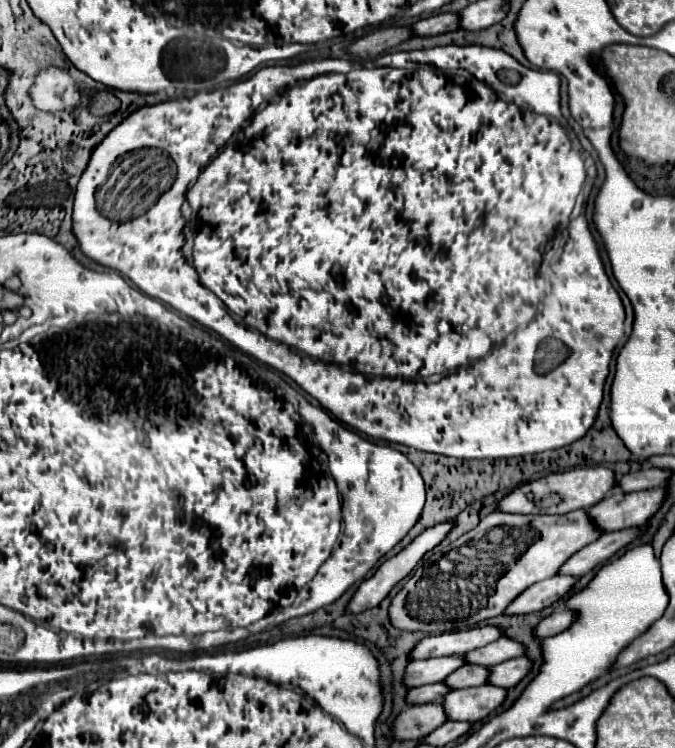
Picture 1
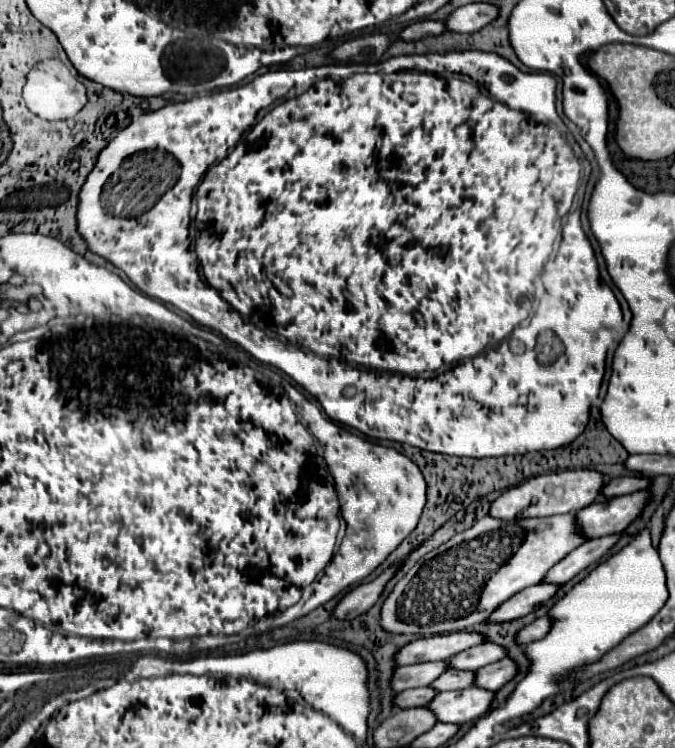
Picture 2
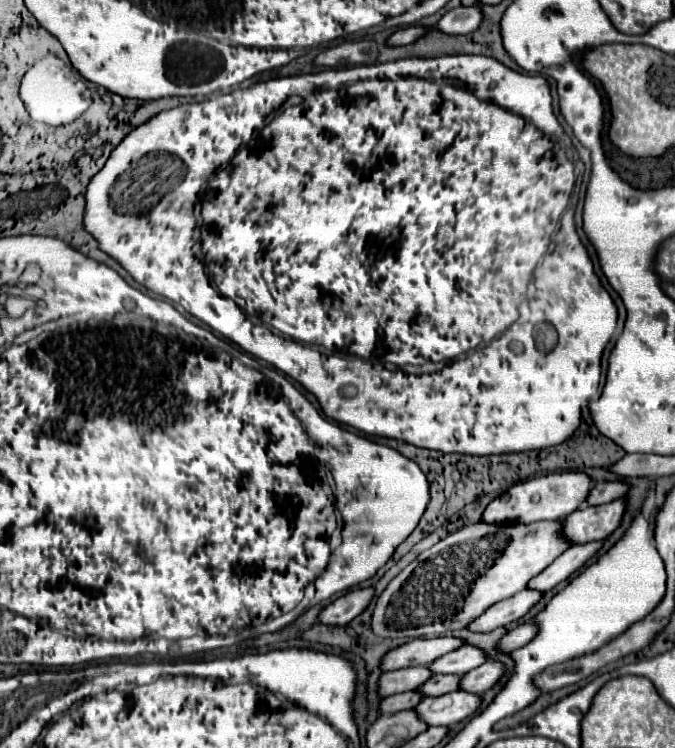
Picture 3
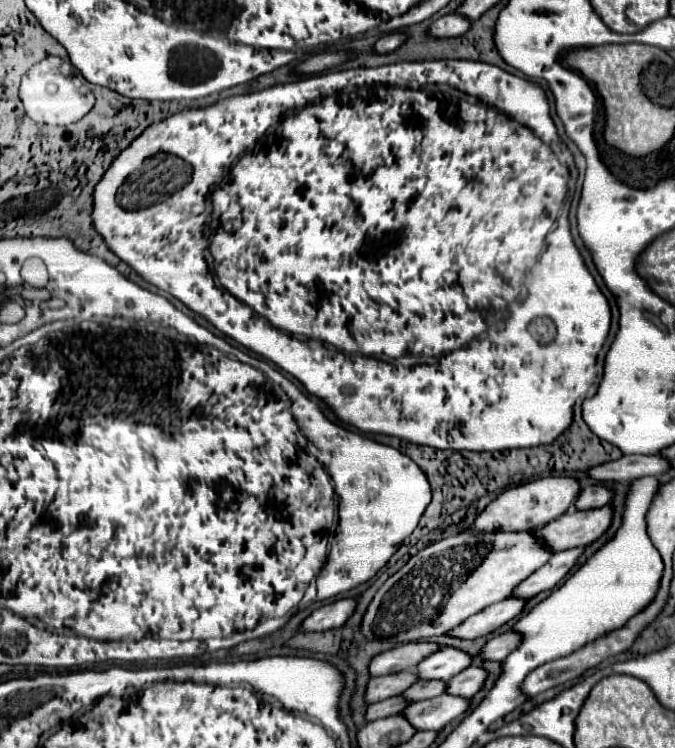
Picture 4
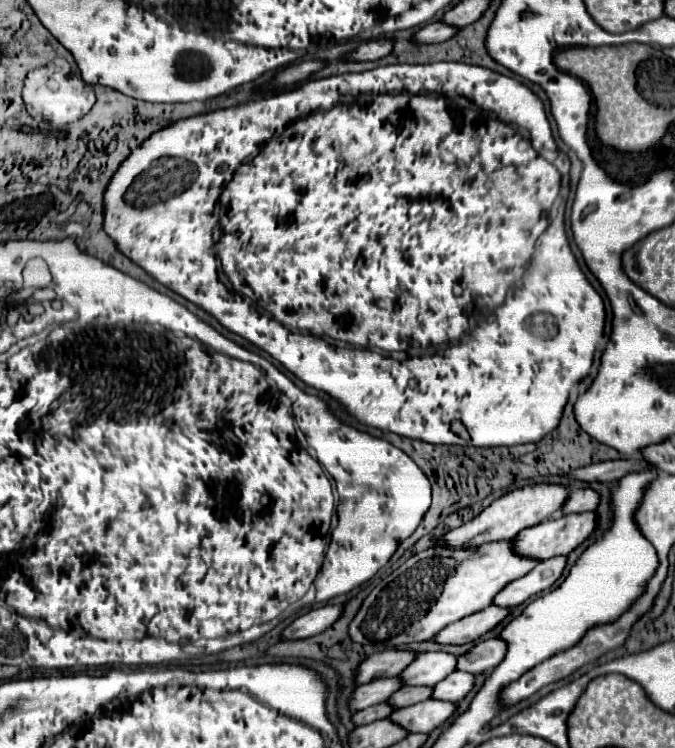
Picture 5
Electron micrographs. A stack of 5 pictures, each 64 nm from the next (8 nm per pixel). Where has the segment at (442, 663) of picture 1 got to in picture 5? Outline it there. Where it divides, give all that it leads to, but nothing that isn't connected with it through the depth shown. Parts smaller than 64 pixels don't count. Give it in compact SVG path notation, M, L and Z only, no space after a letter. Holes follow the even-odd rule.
M380 678L380 680L372 680L368 684L362 684L356 688L352 700L350 700L350 708L352 710L364 710L368 706L386 702L398 688L402 688L404 682L402 678Z

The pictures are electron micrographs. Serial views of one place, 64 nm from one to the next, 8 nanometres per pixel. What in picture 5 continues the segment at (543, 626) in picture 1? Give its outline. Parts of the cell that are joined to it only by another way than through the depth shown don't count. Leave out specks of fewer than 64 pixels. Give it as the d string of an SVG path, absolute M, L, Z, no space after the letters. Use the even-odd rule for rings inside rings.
M498 638L484 640L478 646L474 646L468 654L458 656L458 670L466 670L466 672L474 672L474 674L494 670L506 656L506 648L508 648L508 644L504 644Z

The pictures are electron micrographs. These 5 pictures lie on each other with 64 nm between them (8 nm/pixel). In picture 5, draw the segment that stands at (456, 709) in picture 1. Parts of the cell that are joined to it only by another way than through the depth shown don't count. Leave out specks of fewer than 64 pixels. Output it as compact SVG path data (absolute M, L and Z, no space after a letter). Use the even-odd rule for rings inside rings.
M424 700L408 708L398 708L392 712L392 720L404 726L408 732L432 732L442 726L454 712L458 704L446 700Z

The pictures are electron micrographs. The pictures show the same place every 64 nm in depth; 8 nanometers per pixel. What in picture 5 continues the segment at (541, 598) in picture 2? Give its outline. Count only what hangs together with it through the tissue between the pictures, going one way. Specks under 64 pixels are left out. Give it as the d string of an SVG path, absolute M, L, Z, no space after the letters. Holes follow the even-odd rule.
M488 606L486 610L480 610L464 620L458 620L444 628L434 640L440 644L466 644L474 642L486 632L490 632L494 626L498 626L506 616L510 616L512 608L500 608L500 606Z

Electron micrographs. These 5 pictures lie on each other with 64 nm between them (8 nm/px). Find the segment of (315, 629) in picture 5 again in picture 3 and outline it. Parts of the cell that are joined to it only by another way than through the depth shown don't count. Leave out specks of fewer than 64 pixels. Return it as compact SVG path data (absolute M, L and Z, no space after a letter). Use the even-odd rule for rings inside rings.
M374 586L350 590L348 594L340 596L338 600L334 600L330 606L326 606L320 612L320 622L330 624L330 626L348 624L352 618L356 618L368 608L372 598L374 598Z

